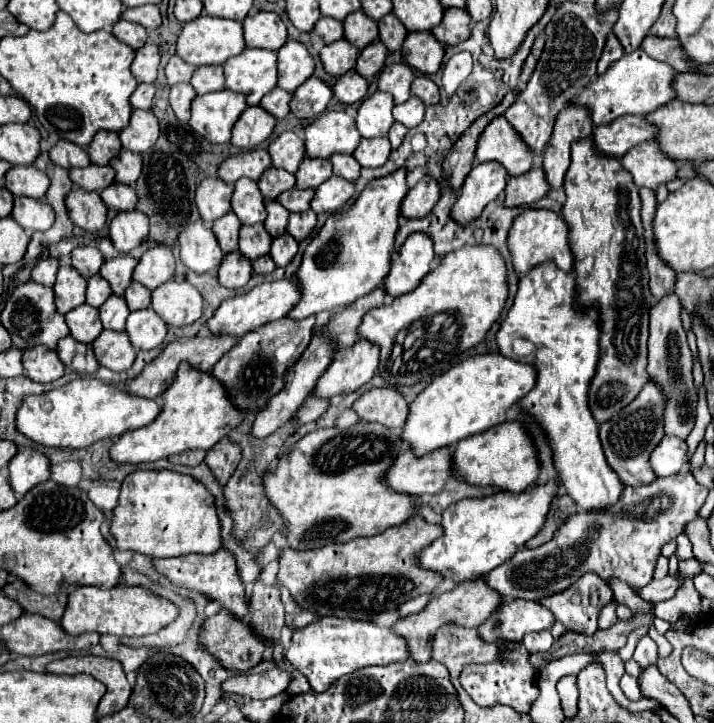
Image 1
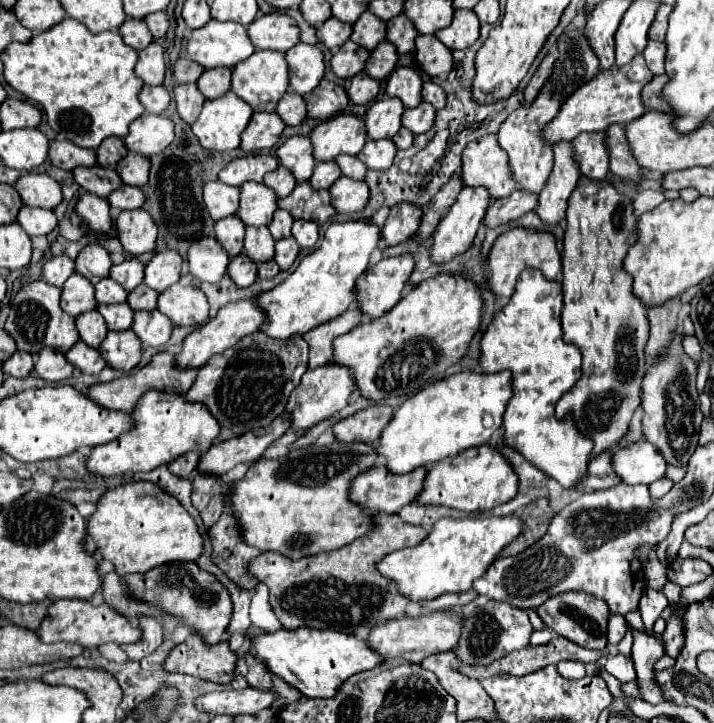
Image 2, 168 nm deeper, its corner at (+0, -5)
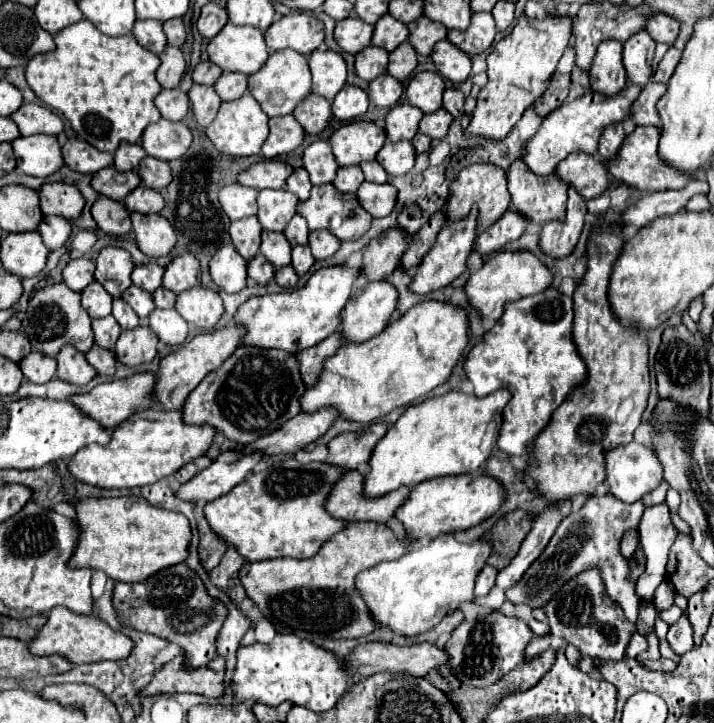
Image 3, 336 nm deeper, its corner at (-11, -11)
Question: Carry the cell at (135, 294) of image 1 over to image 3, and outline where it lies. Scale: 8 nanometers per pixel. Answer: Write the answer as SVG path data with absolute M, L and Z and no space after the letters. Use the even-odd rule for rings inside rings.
M158 287L158 289L152 293L152 297L154 297L156 307L160 307L160 309L170 309L170 307L176 305L176 295L174 295L172 291L164 289L164 287Z

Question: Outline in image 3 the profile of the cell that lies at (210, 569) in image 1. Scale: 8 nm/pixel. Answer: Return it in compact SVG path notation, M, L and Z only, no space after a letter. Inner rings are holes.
M184 563L156 571L142 583L116 583L112 605L118 621L142 633L152 633L170 643L176 643L186 655L186 667L204 667L216 657L216 635L224 623L226 607L218 599L206 595L200 577Z

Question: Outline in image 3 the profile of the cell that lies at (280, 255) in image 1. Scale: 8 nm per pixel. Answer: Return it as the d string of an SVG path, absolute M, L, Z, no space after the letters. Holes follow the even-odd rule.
M300 245L300 247L294 247L292 249L292 267L296 269L296 273L298 275L304 275L304 273L308 273L308 269L314 265L314 255L312 255L312 251L310 251L310 247L308 245Z

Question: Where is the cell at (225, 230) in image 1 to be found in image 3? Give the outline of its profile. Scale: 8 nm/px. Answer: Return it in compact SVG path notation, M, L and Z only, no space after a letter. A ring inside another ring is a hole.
M244 217L244 219L234 221L230 225L232 243L234 243L236 251L246 261L250 261L258 253L258 249L260 249L260 235L262 235L262 227L260 227L256 217Z

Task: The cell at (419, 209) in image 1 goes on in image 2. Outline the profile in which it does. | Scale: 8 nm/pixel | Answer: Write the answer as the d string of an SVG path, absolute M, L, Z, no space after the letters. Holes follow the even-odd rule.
M405 201L403 205L393 205L391 215L387 217L387 221L381 229L385 243L391 247L391 245L403 243L407 237L411 237L421 225L421 213L423 213L421 207L413 205L409 201Z

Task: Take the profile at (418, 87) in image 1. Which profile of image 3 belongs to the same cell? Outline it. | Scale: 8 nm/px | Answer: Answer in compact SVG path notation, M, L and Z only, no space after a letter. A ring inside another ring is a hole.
M446 89L444 91L444 109L448 109L454 117L462 117L466 113L464 101L466 101L466 97L460 89Z

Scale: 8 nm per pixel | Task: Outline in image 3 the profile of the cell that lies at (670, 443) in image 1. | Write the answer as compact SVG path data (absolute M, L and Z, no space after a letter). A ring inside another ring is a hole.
M630 441L628 445L606 451L608 493L612 493L616 499L620 499L624 503L640 501L642 495L646 495L648 491L652 491L660 485L660 479L662 479L662 467L660 467L660 461L656 459L656 453L650 447Z

